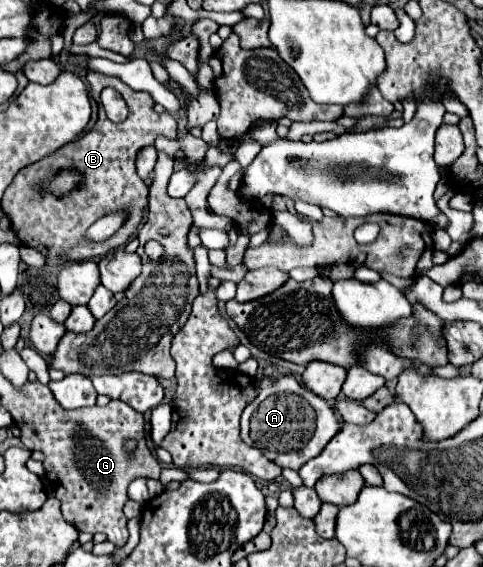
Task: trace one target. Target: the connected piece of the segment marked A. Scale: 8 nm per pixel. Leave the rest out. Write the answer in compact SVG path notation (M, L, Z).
M291 375L255 379L255 393L255 399L245 407L241 417L241 439L247 445L259 447L279 467L297 471L303 463L317 457L341 429L333 407Z

